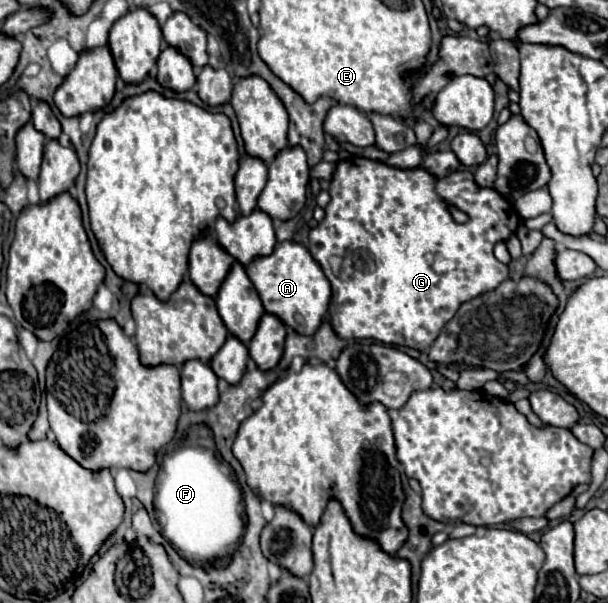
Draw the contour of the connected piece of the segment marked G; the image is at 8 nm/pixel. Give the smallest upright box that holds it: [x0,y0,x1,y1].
[309,156,519,352]

